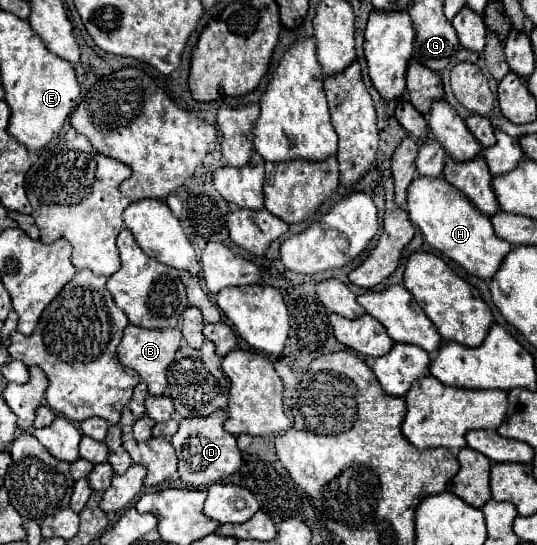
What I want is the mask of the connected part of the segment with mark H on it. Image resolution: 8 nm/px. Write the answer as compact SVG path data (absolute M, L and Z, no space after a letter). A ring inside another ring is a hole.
M415 179L407 189L407 213L431 247L479 279L491 279L511 251L511 245L493 233L489 217L475 211L467 197L445 179Z

